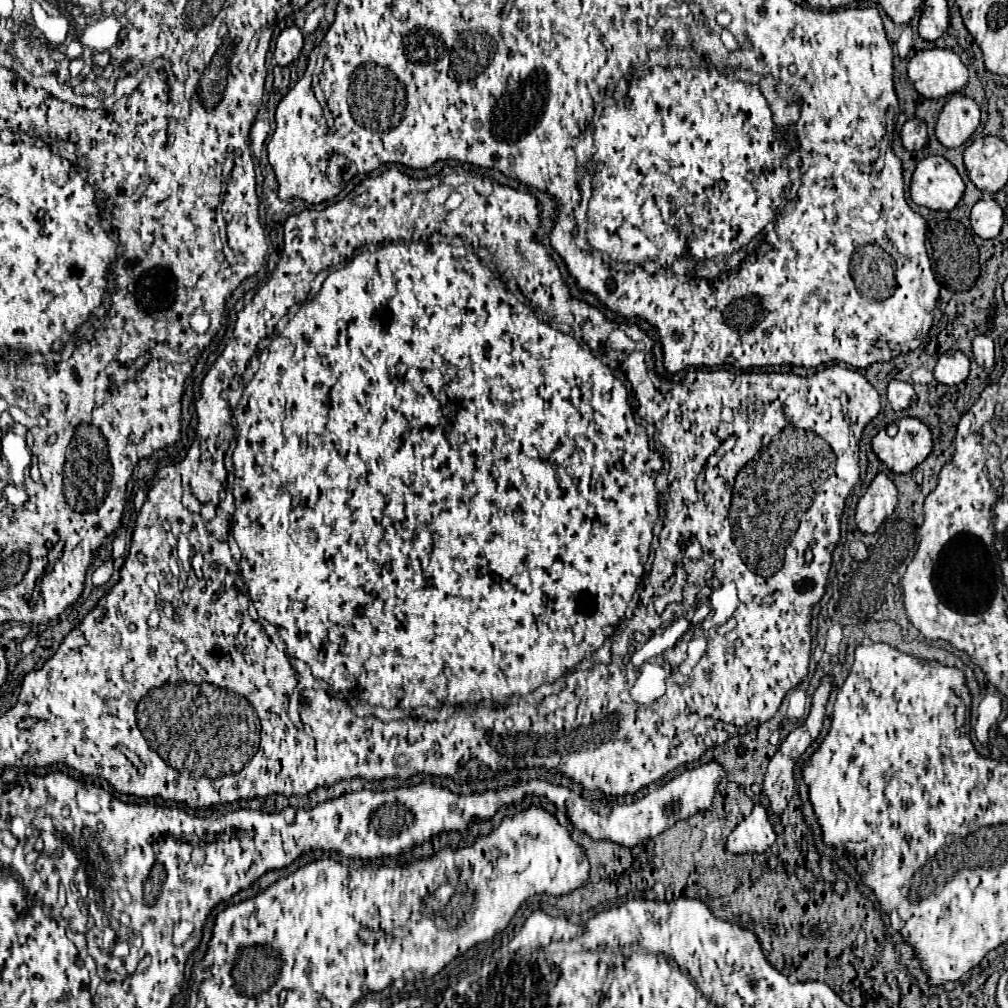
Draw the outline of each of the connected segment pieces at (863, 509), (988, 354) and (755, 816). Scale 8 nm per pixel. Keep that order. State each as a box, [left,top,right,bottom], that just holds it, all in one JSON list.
[[855,474,897,534],[973,336,995,368],[725,804,775,854]]

